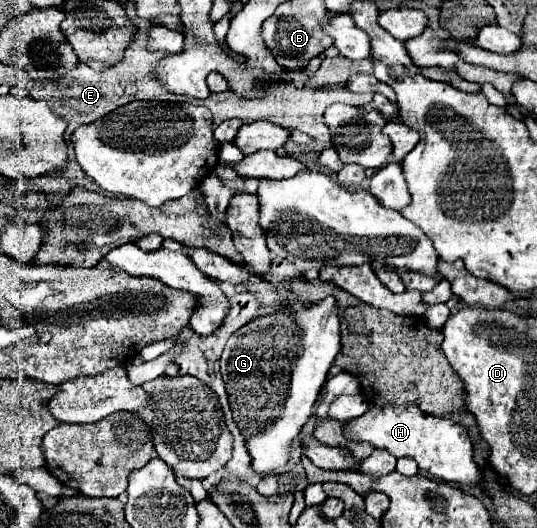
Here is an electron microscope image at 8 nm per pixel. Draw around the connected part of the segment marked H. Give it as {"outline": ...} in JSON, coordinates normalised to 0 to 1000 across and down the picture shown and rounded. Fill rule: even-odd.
{"outline":[[[719,767],[715,775],[689,771],[674,790],[641,801],[641,828],[652,835],[685,835],[693,847],[715,850],[741,869],[764,866],[778,877],[778,888],[834,915],[894,922],[901,911],[894,884],[879,873],[872,820],[864,820],[845,797],[782,782],[775,767]]]}

